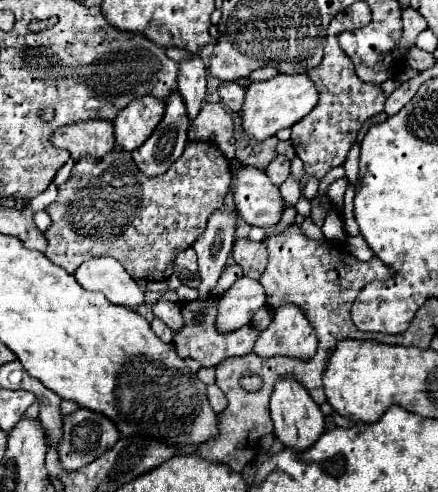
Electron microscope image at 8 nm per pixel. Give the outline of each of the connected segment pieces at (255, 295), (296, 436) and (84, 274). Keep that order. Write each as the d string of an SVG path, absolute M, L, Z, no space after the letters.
M238 279L218 301L216 329L220 333L236 331L250 323L252 315L266 305L264 287L256 279Z
M296 381L276 383L276 391L272 393L272 399L270 399L270 413L274 421L274 435L282 441L284 447L296 453L310 449L316 443L316 439L324 433L324 415L320 407L312 403L312 397L308 395L308 391L304 391L304 387L300 387L300 383Z
M96 257L82 263L74 277L84 289L104 293L114 305L136 309L144 303L146 289L140 287L112 257Z

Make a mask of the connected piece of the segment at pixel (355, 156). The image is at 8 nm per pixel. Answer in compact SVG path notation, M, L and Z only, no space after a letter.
M354 143L352 145L352 151L348 153L348 159L344 163L344 169L346 169L346 177L352 185L358 183L358 159L360 159L360 145Z

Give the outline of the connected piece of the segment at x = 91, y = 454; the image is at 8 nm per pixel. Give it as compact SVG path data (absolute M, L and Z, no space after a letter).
M76 409L62 417L62 439L58 443L60 463L66 471L78 471L98 459L118 439L120 433L104 419L104 415Z

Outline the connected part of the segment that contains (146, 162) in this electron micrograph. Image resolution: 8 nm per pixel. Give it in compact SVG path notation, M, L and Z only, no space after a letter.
M178 93L170 95L166 101L166 115L160 121L160 127L156 127L152 137L132 153L136 167L148 177L166 173L170 165L182 155L188 143L188 125L190 119L184 111L184 101Z

